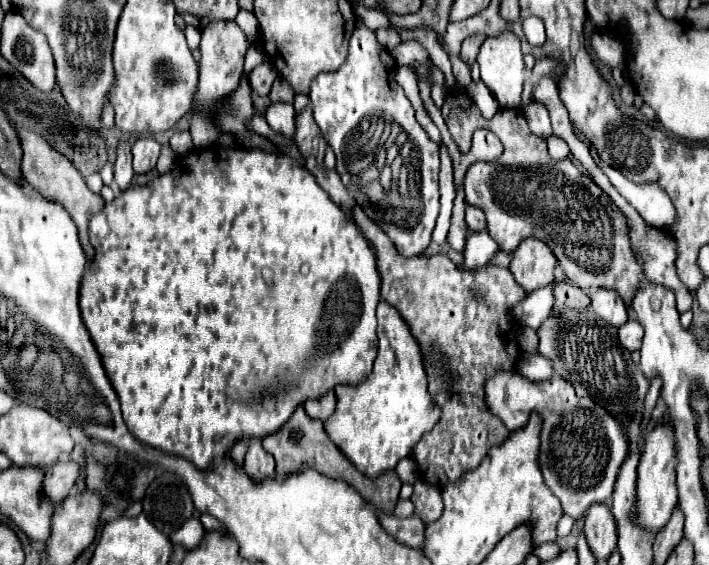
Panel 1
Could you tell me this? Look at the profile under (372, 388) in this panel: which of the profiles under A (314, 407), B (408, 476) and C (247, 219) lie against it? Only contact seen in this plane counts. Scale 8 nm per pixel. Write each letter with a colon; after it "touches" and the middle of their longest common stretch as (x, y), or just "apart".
A: touches (335, 406)
B: touches (399, 461)
C: touches (375, 356)

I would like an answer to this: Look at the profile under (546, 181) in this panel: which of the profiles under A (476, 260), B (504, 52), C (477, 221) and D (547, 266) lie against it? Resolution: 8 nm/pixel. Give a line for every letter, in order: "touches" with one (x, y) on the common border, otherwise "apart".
A: touches (494, 240)
B: touches (509, 108)
C: touches (483, 213)
D: touches (543, 243)

